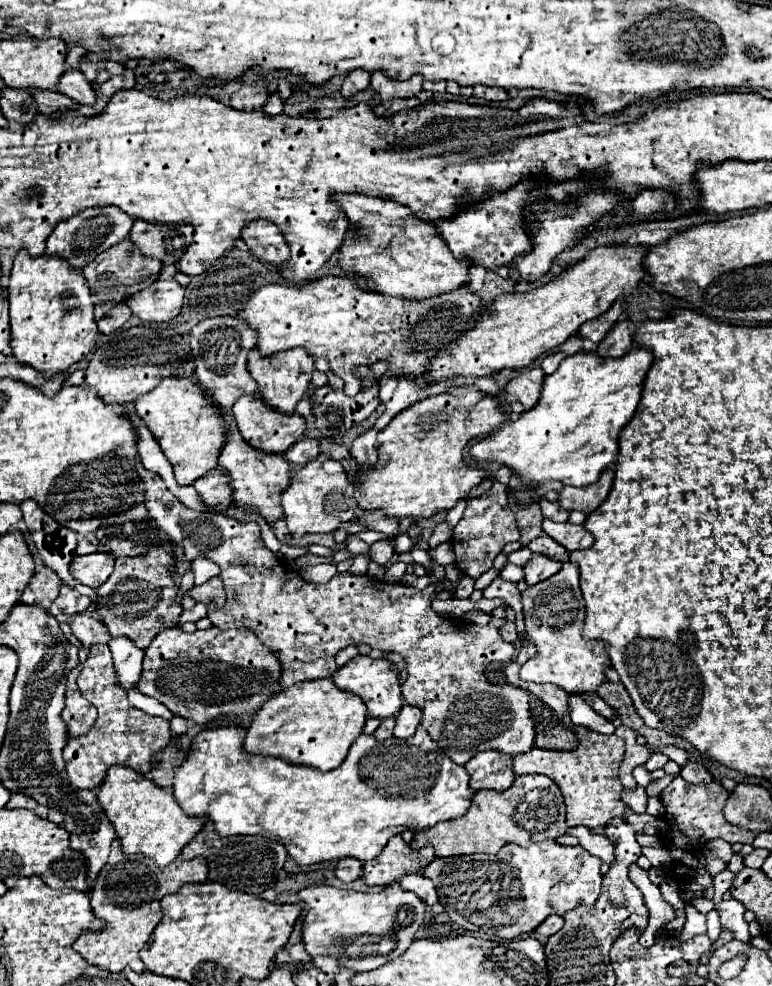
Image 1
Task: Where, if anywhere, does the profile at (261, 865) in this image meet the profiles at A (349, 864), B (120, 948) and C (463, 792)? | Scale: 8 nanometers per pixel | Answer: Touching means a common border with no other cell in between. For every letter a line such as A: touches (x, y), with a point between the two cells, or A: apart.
A: apart
B: touches (196, 857)
C: touches (250, 834)

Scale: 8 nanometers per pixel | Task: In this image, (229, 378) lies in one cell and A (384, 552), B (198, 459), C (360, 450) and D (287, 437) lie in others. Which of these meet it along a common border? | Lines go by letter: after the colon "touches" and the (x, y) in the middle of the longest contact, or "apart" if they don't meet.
A: apart
B: touches (198, 382)
C: apart
D: touches (242, 395)

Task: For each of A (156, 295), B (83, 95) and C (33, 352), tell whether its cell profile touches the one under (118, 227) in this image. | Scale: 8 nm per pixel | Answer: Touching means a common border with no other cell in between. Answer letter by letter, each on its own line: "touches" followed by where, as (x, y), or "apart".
A: apart
B: apart
C: touches (65, 259)

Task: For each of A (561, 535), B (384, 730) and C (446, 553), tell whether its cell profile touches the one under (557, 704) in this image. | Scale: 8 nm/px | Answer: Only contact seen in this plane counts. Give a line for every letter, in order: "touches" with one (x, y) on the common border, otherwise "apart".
A: apart
B: apart
C: apart

